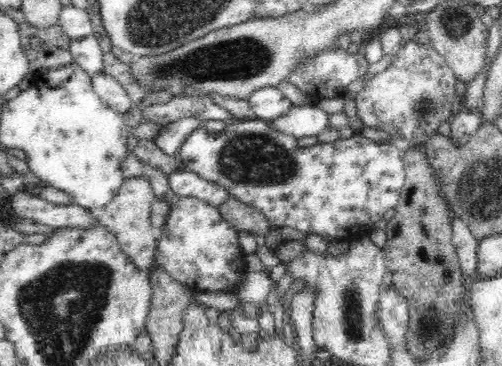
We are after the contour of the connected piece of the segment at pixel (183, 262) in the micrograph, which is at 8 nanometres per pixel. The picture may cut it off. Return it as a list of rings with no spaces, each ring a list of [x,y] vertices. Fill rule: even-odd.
[[[129,152],[123,162],[121,162],[121,171],[125,178],[133,176],[147,176],[151,180],[151,185],[156,197],[165,199],[171,203],[171,210],[167,214],[164,228],[158,232],[156,242],[156,252],[154,254],[155,262],[163,267],[169,275],[177,282],[185,285],[193,292],[225,292],[231,293],[242,286],[243,275],[246,275],[245,254],[238,243],[238,228],[235,228],[230,221],[227,221],[214,205],[207,204],[203,200],[189,196],[181,197],[173,194],[168,184],[168,175],[163,171],[155,170],[151,165],[142,163],[133,152]]]

